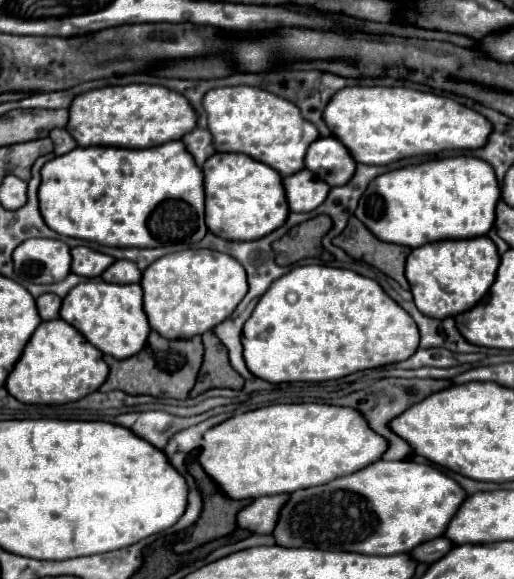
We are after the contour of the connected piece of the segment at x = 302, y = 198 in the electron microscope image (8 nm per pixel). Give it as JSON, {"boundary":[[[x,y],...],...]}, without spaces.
{"boundary":[[[306,168],[282,178],[282,182],[290,212],[310,212],[318,208],[326,200],[330,190],[330,186],[324,180],[320,180],[318,176],[314,178],[314,174]]]}

